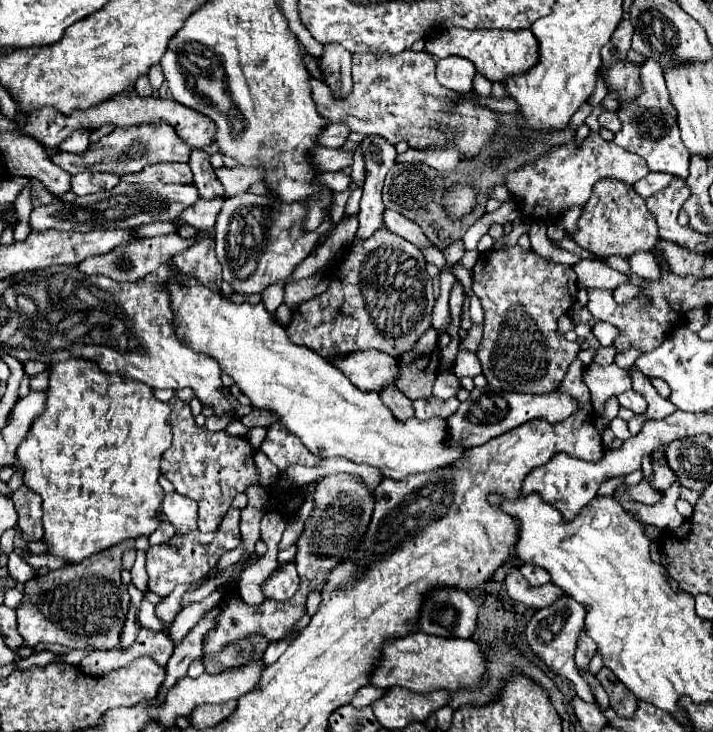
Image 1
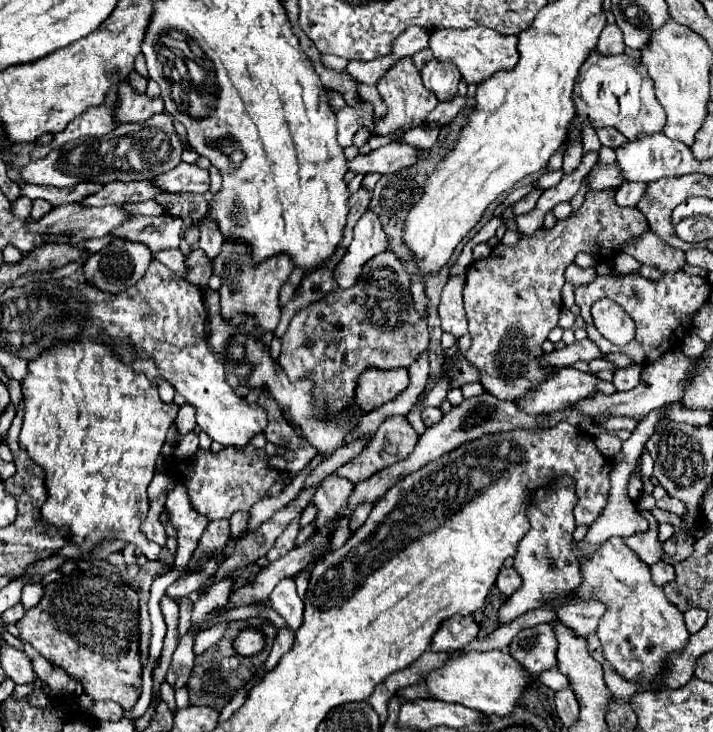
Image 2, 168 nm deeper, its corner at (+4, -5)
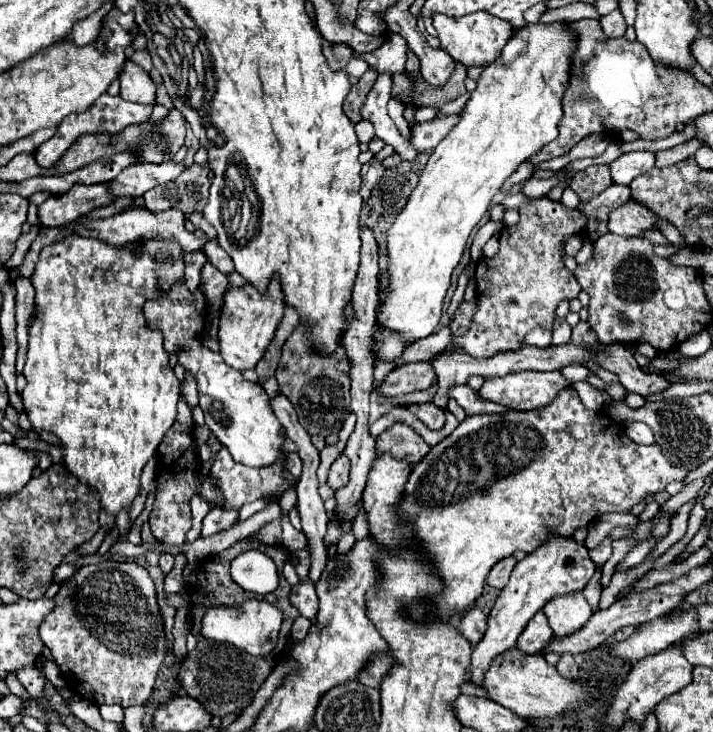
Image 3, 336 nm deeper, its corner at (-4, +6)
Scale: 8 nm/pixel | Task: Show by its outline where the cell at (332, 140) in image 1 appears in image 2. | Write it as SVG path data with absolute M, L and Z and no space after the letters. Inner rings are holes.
M363 102L359 106L345 106L337 112L337 140L339 144L351 146L351 140L359 128L367 128L371 134L375 134L375 118L373 118L373 104Z

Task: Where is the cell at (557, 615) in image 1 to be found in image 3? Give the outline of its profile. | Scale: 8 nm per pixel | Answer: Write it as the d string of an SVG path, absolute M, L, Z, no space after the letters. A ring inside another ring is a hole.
M539 611L535 613L535 617L529 621L529 625L525 627L525 631L519 635L517 639L517 647L529 655L537 655L541 653L545 647L549 647L549 643L553 641L553 631L549 627L547 617Z

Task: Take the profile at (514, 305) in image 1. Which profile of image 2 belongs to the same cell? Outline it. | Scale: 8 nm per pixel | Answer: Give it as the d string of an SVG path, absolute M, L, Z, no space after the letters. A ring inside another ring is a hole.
M609 188L603 192L589 192L585 194L581 208L575 210L569 218L559 220L551 230L539 228L535 234L523 234L517 246L505 246L503 242L499 242L489 258L473 262L469 266L467 284L463 290L467 320L471 320L471 348L467 352L467 360L475 368L479 368L481 384L487 392L491 392L499 400L515 400L537 386L543 378L547 378L547 374L551 374L551 370L543 372L539 368L539 356L543 354L541 344L547 340L549 330L555 328L559 320L563 306L561 288L565 284L565 268L579 252L596 256L605 252L605 258L613 258L623 250L627 240L643 234L645 228L649 228L647 220L637 208L619 208L615 204L615 190Z

